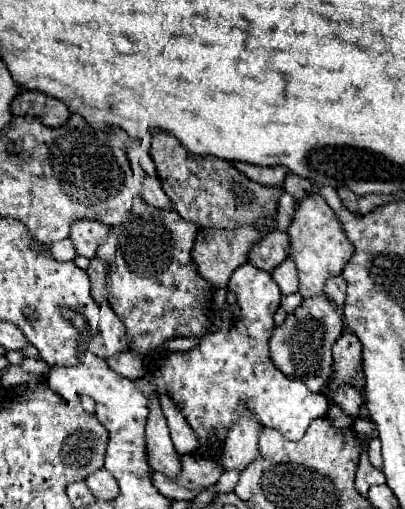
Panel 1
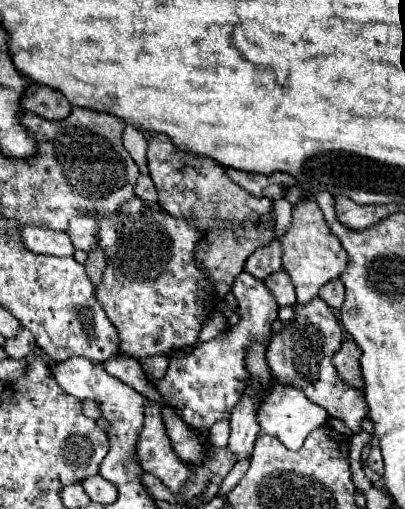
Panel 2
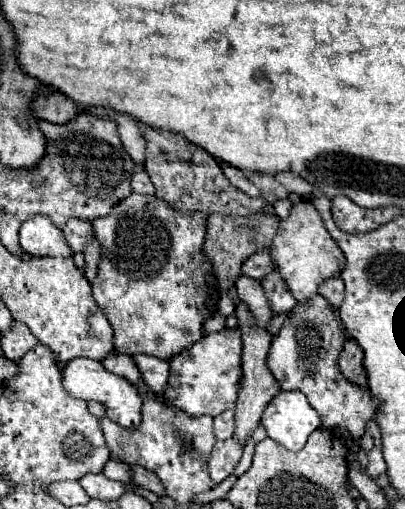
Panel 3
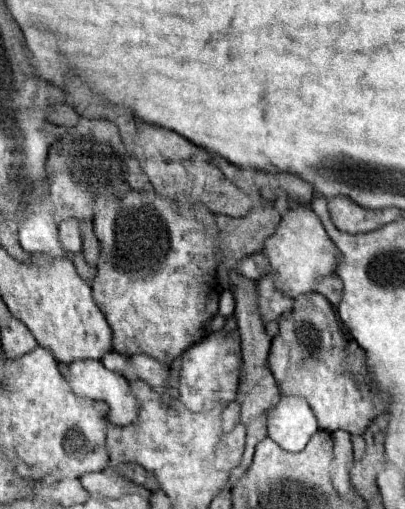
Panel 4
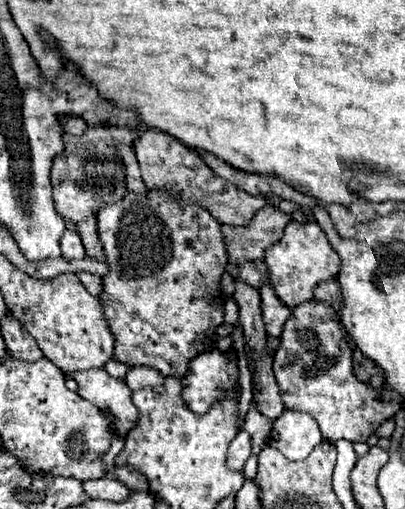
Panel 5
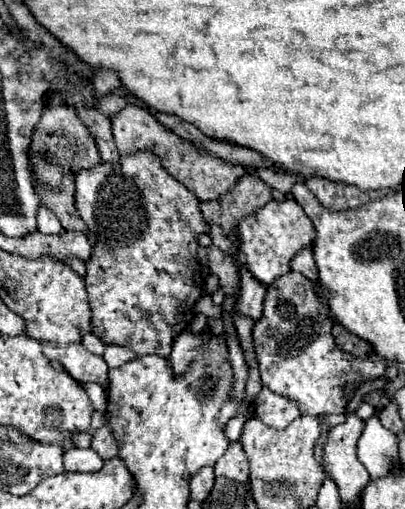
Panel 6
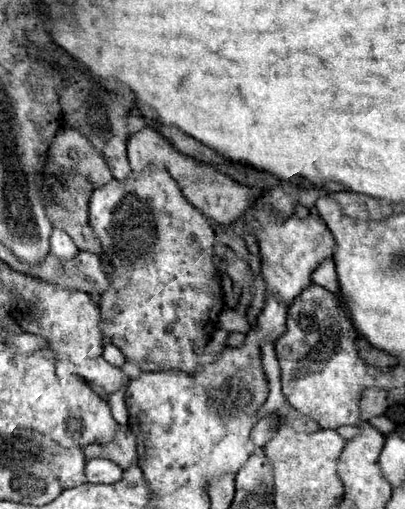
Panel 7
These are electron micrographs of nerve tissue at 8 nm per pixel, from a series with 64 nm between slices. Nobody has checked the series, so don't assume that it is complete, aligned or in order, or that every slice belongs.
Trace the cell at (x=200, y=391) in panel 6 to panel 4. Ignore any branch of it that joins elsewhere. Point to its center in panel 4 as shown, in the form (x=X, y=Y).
(x=176, y=446)

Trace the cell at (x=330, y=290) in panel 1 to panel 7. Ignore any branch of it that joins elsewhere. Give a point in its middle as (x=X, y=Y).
(x=324, y=274)

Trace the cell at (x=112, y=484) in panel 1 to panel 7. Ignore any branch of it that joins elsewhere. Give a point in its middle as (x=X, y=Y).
(x=102, y=470)

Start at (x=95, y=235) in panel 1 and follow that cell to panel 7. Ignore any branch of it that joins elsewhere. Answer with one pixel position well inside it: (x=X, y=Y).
(x=62, y=247)

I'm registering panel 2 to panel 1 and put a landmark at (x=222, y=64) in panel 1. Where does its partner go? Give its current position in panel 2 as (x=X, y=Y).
(x=220, y=71)

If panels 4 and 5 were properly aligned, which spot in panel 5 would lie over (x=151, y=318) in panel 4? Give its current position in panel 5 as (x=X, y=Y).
(x=155, y=327)

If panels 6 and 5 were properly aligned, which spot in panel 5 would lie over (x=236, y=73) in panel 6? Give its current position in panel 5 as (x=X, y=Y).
(x=260, y=100)

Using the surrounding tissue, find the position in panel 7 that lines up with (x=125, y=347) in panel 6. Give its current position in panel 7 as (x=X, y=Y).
(x=146, y=359)

